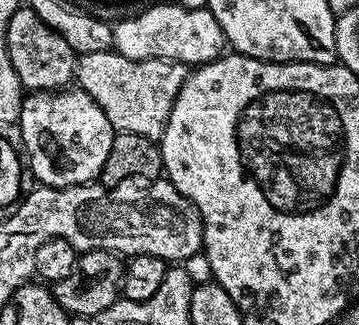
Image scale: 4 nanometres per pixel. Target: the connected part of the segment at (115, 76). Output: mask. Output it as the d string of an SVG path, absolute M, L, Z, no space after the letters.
M108 49L80 54L73 75L76 88L99 103L99 111L107 115L107 123L111 123L114 131L143 135L157 143L167 127L175 95L179 95L179 87L185 82L187 66L182 61L163 61L159 57L136 61Z

